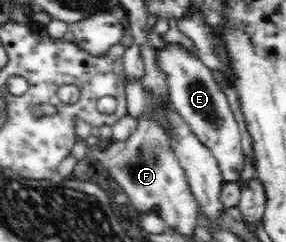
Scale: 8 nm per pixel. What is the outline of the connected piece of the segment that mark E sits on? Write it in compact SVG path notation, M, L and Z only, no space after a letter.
M170 45L168 49L158 51L159 66L166 72L169 87L170 107L179 112L187 127L199 138L200 143L208 147L219 163L225 182L237 182L244 169L246 158L242 152L240 125L236 115L228 105L226 95L216 85L212 71L202 65L196 57L186 53L180 45Z

